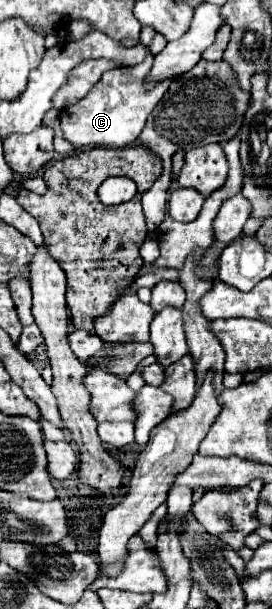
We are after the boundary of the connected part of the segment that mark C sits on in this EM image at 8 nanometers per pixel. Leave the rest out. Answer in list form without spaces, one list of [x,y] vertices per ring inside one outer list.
[[[148,55],[142,63],[134,67],[106,71],[102,79],[92,87],[92,91],[78,103],[60,111],[60,127],[64,139],[74,145],[74,149],[84,147],[126,147],[132,145],[146,125],[146,117],[158,105],[162,95],[168,91],[172,81],[162,81],[154,89],[144,89],[146,75],[150,73],[154,55]]]

